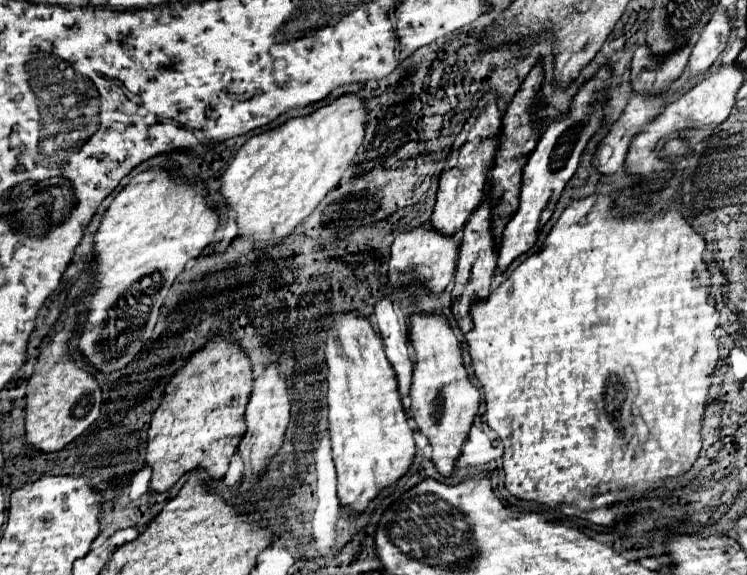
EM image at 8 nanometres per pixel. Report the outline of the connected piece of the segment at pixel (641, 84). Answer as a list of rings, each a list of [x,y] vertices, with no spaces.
[[[688,42],[688,46],[680,46],[680,50],[672,54],[672,58],[656,62],[656,58],[648,54],[648,46],[640,46],[632,58],[632,88],[644,94],[664,92],[686,70],[690,52],[692,44]]]

